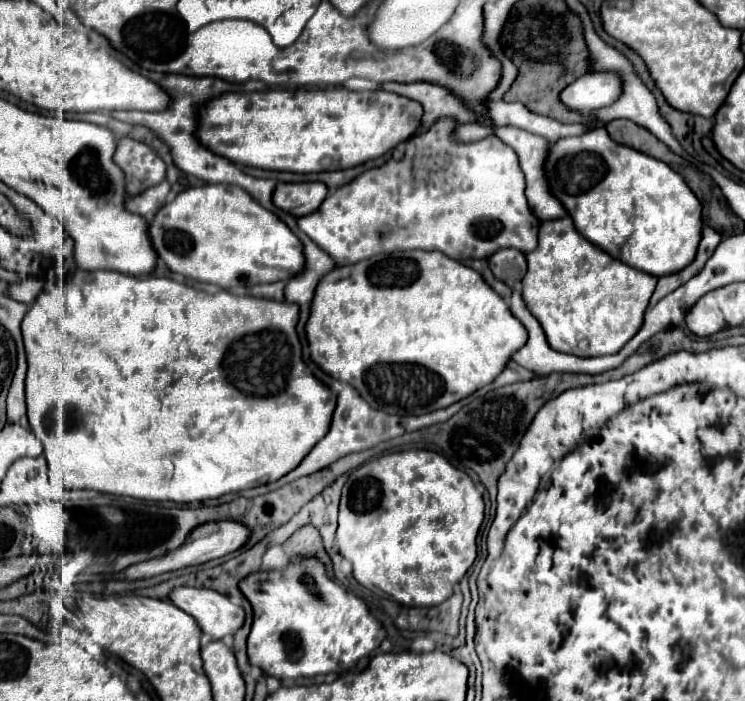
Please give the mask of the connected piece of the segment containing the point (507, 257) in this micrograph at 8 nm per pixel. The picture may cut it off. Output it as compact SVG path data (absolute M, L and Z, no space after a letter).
M500 249L488 259L488 265L496 279L514 287L526 273L526 257L518 249Z

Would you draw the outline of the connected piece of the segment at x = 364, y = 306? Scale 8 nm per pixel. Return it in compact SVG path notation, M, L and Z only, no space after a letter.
M400 251L400 253L392 253L392 255L376 255L366 261L356 263L356 265L334 267L318 283L318 289L316 289L316 295L312 301L312 309L310 309L310 319L306 323L306 337L308 337L308 345L310 345L310 357L324 373L328 373L330 377L338 377L340 381L346 381L348 385L354 385L354 389L358 389L358 393L362 393L362 399L370 407L390 413L390 415L424 415L424 413L444 409L444 407L468 397L476 389L492 383L496 379L496 375L510 361L510 355L514 351L518 351L528 341L528 333L526 333L524 325L510 313L506 301L492 287L488 287L488 283L480 277L480 273L476 273L474 269L470 269L470 267L466 267L438 251Z

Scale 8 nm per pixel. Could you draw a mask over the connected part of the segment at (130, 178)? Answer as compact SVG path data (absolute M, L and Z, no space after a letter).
M128 137L118 139L114 161L126 173L126 197L134 197L166 177L164 161L148 145Z

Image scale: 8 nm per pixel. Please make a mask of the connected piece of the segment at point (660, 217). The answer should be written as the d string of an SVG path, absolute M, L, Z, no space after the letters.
M603 125L594 127L578 137L566 137L550 145L550 153L544 161L550 193L562 201L564 209L574 221L574 227L590 243L610 253L614 259L632 265L638 271L662 277L678 273L696 257L702 229L702 205L682 177L666 163L648 157L632 147L616 143Z

